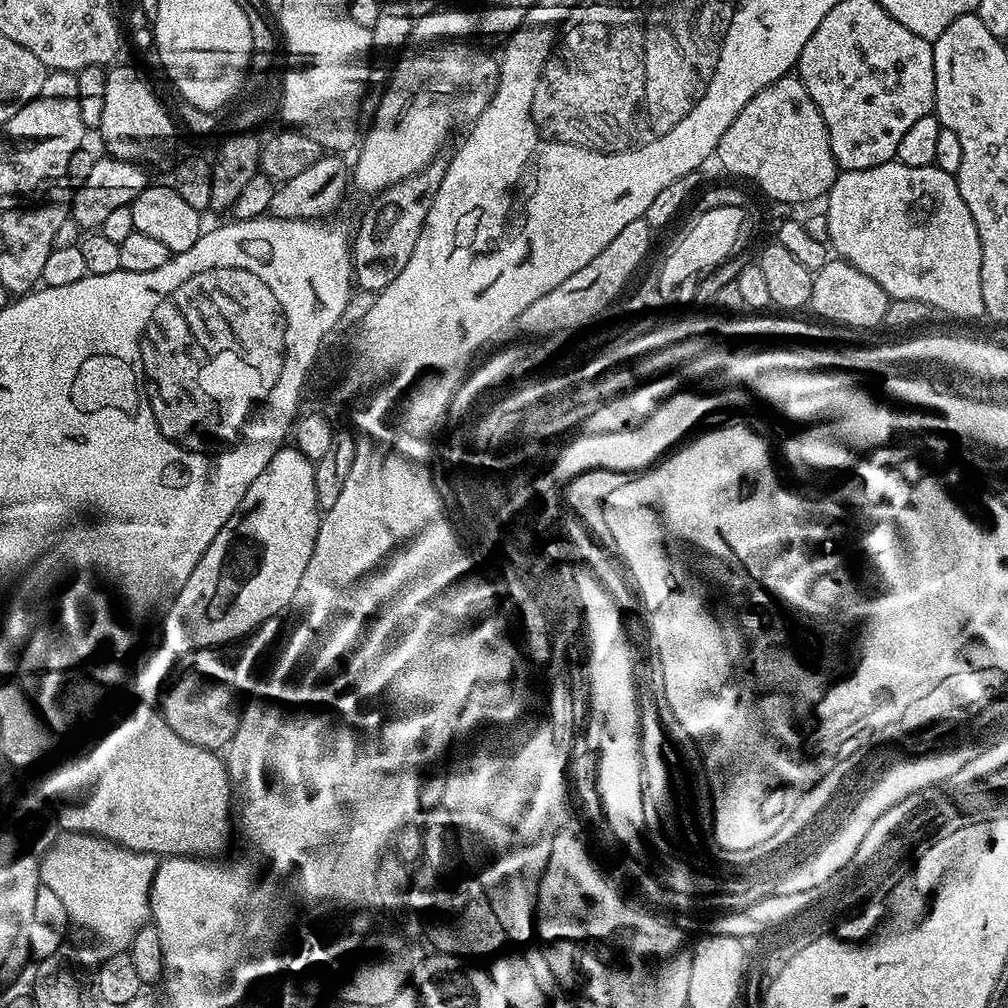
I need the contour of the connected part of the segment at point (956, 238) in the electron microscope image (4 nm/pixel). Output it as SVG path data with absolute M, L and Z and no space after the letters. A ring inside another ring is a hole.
M894 159L885 164L870 166L866 170L841 171L833 182L826 197L828 203L828 236L827 243L831 251L839 259L845 260L850 266L862 270L866 278L874 278L882 290L893 300L914 298L914 302L926 302L937 313L945 312L956 320L976 320L985 315L982 302L982 242L978 238L978 226L974 226L974 218L970 218L970 210L966 202L962 202L962 194L956 185L956 177L946 174L946 170L935 166L906 166Z

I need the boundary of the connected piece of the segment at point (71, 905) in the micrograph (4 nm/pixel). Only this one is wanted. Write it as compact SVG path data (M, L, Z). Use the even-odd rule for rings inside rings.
M61 831L61 836L47 845L45 856L39 857L40 882L48 892L53 892L62 902L68 915L68 923L73 929L81 928L88 939L88 948L80 952L84 960L99 962L114 954L127 952L132 945L134 934L149 923L152 915L152 880L156 876L158 860L151 851L135 852L123 848L113 840L92 836L89 832Z

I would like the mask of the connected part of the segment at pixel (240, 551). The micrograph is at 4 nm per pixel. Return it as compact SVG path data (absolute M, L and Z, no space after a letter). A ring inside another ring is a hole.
M285 446L276 451L274 458L270 458L270 462L266 462L266 470L262 470L262 474L258 474L258 478L254 478L254 482L250 482L250 490L246 490L246 494L242 498L240 511L231 516L226 522L226 526L222 526L222 530L218 530L218 534L214 538L214 542L210 542L206 554L202 554L198 566L194 566L194 574L190 574L190 578L186 578L186 586L182 586L176 599L167 605L166 611L163 613L165 616L162 647L170 650L173 657L179 658L203 648L220 648L225 646L224 644L230 643L231 640L239 641L241 638L247 637L248 633L256 629L262 622L279 617L281 615L279 612L284 607L287 609L291 605L294 594L298 591L298 582L302 582L302 573L305 572L306 565L310 563L310 554L314 554L314 542L318 538L320 529L322 513L318 506L318 494L314 494L315 469L315 463L308 460L306 454L299 452L295 446Z

